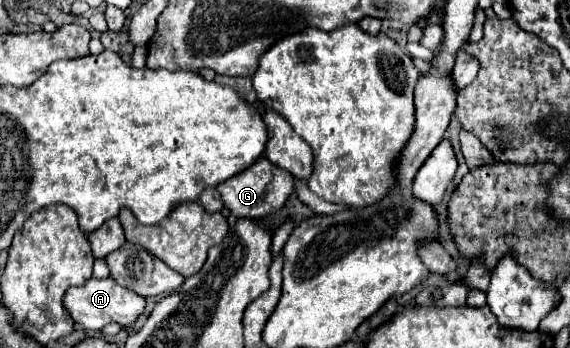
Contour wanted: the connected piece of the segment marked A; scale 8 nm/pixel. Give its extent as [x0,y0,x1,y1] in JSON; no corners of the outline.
[63,277,145,331]

